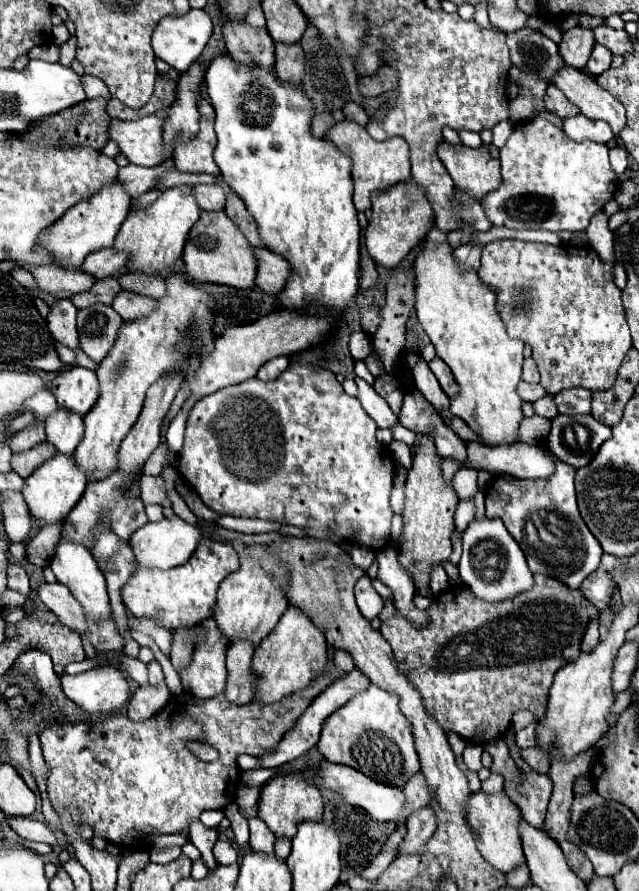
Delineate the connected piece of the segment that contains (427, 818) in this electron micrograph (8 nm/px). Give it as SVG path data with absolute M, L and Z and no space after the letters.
M422 808L422 810L414 812L414 816L410 816L406 828L408 828L408 832L406 832L406 836L404 836L404 840L398 848L398 856L402 856L402 854L422 854L424 844L428 842L428 838L436 830L434 812L430 808Z

